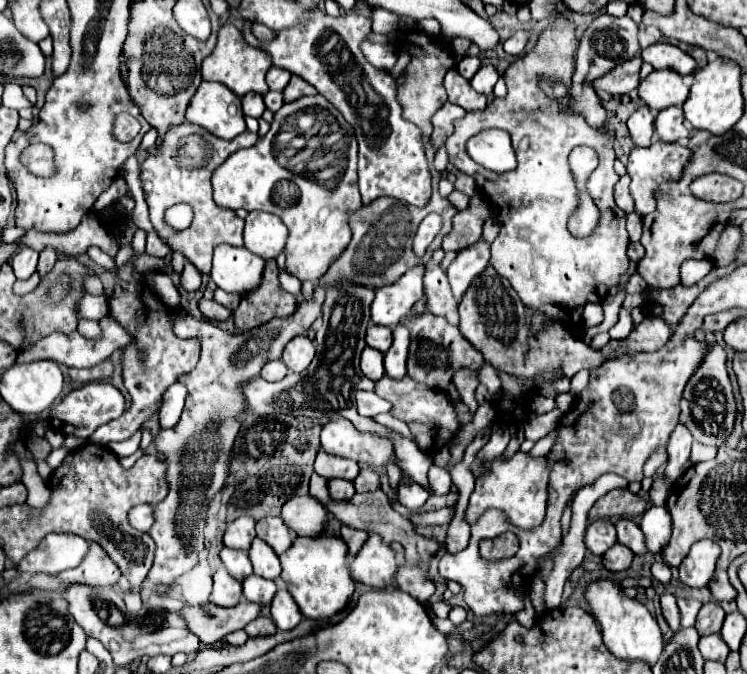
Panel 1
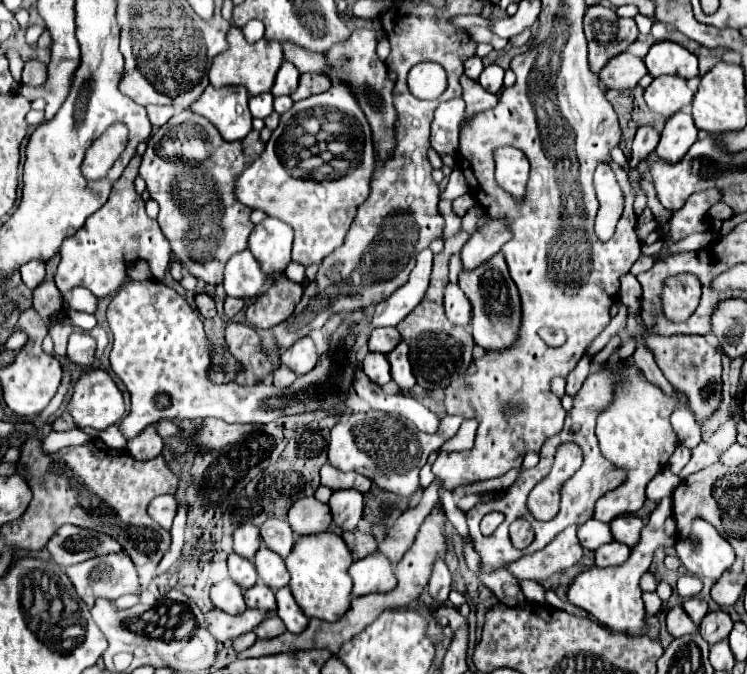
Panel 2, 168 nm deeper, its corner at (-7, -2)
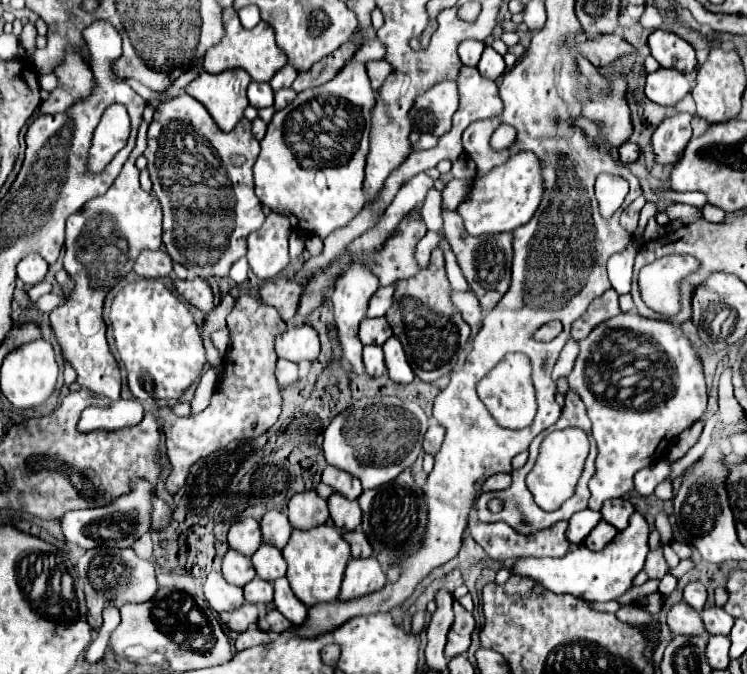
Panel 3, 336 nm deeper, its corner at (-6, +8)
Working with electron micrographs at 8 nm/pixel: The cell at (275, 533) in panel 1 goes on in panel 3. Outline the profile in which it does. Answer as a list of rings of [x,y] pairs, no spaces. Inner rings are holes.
[[[269,510],[263,520],[261,520],[261,532],[263,532],[263,540],[267,544],[273,544],[275,548],[283,550],[285,544],[289,542],[291,536],[291,524],[287,514],[279,512],[279,510]]]

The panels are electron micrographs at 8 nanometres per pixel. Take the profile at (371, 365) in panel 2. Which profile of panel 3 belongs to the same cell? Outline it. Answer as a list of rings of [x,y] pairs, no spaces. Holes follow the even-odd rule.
[[[365,346],[363,348],[363,360],[365,360],[365,370],[367,370],[369,376],[385,374],[387,366],[385,366],[385,360],[383,360],[381,346]]]

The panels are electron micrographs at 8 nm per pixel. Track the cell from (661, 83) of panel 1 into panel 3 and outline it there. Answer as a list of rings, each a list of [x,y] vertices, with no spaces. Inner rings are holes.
[[[659,68],[647,74],[645,94],[651,102],[661,106],[675,106],[679,100],[689,94],[691,84],[679,70],[673,68]]]

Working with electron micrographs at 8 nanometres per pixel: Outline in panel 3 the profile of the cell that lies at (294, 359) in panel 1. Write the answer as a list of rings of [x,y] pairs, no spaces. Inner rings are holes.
[[[303,324],[297,328],[291,328],[277,336],[275,340],[275,352],[279,358],[301,362],[301,360],[315,360],[319,356],[319,338],[317,332]]]

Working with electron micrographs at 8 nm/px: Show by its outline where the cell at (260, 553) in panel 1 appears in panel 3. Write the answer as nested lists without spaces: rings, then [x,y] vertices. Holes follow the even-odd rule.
[[[265,542],[259,546],[259,550],[251,558],[253,558],[253,566],[257,570],[257,576],[267,582],[281,578],[287,572],[287,564],[285,564],[281,550],[277,550]]]

